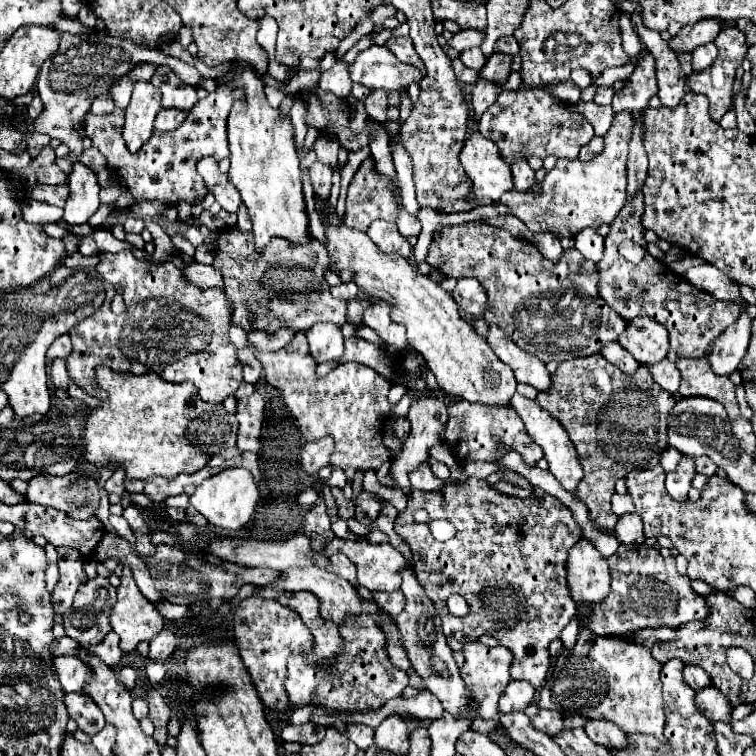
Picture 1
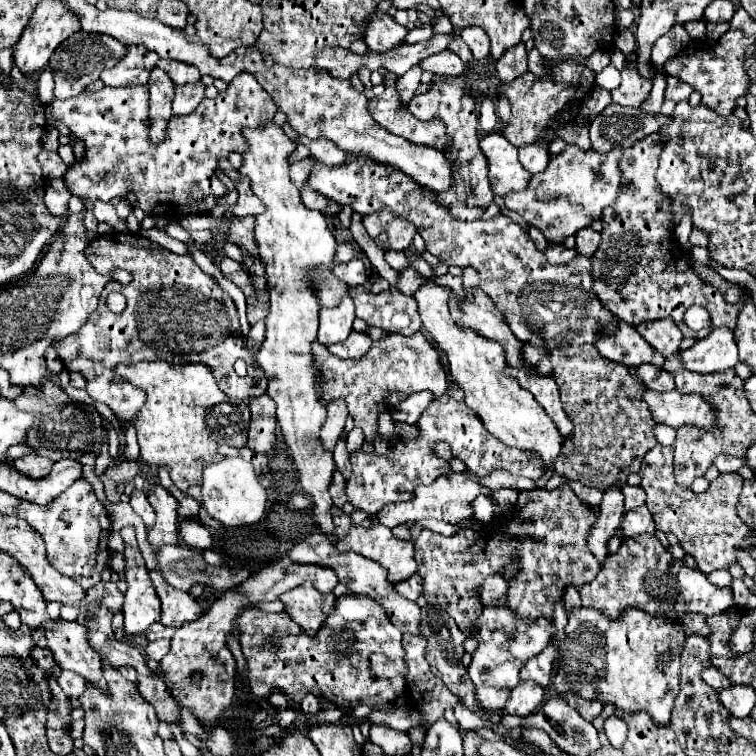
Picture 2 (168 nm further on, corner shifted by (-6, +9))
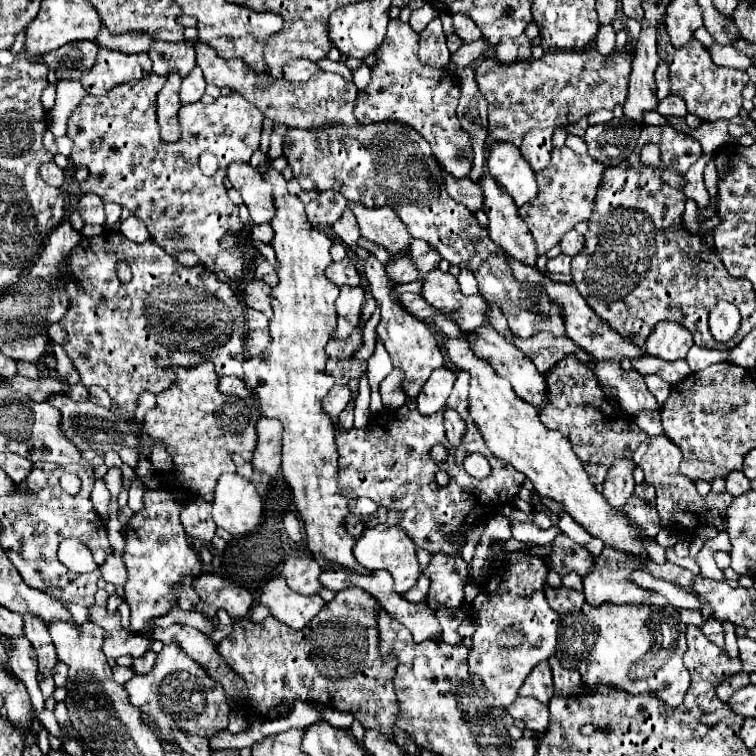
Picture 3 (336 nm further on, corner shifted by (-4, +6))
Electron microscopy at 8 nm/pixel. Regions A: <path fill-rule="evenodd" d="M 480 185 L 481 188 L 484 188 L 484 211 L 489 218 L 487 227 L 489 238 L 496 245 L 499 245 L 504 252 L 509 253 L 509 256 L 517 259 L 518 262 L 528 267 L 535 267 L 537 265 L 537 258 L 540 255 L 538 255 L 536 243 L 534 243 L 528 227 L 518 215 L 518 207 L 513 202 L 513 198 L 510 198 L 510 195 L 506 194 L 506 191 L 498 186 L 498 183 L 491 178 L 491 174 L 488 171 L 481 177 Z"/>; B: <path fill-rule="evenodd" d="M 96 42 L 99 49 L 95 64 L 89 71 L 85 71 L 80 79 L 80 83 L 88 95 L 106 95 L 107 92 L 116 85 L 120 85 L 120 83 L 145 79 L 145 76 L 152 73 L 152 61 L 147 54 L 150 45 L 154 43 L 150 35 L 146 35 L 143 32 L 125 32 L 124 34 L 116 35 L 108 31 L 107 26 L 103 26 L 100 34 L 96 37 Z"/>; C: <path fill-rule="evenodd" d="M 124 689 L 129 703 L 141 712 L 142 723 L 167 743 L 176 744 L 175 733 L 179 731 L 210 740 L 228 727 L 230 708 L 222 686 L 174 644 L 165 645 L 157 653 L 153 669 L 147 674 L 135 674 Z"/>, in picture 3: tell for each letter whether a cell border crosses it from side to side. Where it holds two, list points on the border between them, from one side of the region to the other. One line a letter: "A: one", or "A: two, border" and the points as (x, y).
A: one
B: two, border (99, 46), (131, 52), (146, 52)
C: one

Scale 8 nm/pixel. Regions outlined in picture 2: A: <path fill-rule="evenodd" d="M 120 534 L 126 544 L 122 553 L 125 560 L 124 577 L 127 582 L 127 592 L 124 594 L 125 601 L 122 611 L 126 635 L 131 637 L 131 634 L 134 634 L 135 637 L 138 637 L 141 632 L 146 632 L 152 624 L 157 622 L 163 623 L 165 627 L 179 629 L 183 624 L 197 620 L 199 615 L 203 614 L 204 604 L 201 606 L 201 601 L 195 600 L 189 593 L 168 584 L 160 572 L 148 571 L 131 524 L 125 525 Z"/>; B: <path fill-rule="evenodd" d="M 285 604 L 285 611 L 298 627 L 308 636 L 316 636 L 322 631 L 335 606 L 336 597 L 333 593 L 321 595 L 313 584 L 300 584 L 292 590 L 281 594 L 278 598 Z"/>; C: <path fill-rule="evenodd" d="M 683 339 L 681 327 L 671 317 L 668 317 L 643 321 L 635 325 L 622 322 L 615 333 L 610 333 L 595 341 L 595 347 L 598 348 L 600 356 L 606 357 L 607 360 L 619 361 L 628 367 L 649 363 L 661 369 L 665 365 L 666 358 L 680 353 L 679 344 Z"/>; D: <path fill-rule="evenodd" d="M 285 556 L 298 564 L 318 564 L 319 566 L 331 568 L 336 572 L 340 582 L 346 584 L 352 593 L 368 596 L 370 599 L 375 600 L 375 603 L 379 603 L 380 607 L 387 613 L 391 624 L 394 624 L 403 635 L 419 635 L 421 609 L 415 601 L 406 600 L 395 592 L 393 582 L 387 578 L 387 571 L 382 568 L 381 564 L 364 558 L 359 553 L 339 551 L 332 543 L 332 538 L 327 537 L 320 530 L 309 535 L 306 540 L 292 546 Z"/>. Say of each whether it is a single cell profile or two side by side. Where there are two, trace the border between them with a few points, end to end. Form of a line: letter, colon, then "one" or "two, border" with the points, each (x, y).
A: two, border (149, 571), (150, 582), (160, 601), (160, 621)
B: one
C: two, border (634, 325), (634, 329), (665, 358)
D: one

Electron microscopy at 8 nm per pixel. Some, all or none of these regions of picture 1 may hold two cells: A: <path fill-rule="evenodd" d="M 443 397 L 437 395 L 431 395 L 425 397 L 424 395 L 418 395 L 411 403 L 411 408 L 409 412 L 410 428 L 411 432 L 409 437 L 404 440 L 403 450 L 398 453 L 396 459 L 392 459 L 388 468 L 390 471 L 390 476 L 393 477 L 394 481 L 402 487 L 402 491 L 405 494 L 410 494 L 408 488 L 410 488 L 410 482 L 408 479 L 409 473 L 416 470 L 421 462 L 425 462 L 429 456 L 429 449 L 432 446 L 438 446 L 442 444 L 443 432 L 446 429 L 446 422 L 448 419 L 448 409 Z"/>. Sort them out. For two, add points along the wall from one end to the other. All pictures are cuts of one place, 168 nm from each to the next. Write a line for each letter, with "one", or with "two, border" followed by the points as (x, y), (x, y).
A: one

